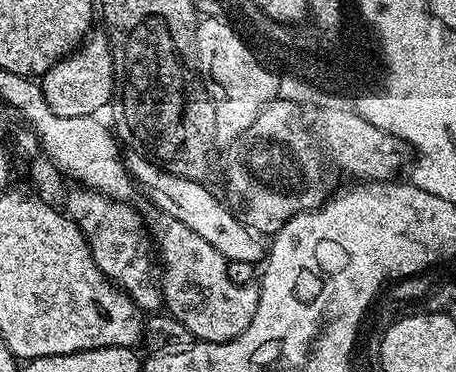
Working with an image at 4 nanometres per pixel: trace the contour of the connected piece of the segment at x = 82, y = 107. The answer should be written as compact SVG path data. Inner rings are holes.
M94 31L73 53L61 57L47 73L41 74L42 98L51 113L61 117L93 117L111 104L114 96L114 56L105 32Z

